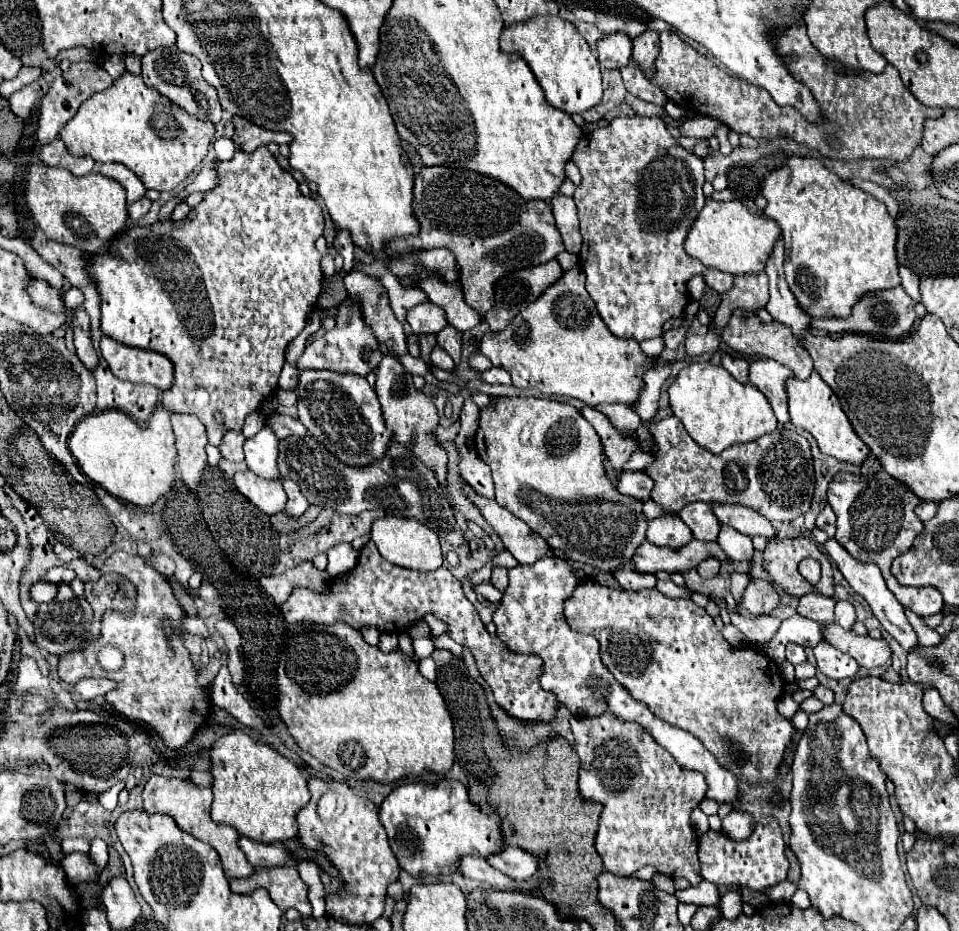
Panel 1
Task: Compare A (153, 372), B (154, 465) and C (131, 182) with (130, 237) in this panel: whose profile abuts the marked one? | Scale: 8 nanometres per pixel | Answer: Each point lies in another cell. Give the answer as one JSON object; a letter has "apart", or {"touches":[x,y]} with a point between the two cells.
{"A":{"touches":[151,350]},"B":{"touches":[164,407]},"C":"apart"}

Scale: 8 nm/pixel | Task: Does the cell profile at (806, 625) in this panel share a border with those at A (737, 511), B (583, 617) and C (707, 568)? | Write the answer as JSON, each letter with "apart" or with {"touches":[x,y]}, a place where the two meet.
{"A":"apart","B":{"touches":[769,657]},"C":"apart"}

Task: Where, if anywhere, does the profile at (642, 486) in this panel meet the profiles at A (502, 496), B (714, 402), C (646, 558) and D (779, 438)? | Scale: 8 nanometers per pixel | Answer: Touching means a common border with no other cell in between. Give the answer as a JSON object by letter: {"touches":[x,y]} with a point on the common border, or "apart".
{"A":{"touches":[628,495]},"B":"apart","C":"apart","D":{"touches":[650,479]}}

